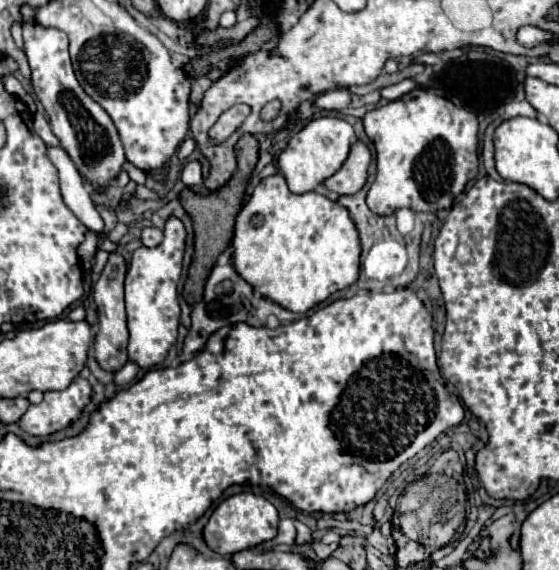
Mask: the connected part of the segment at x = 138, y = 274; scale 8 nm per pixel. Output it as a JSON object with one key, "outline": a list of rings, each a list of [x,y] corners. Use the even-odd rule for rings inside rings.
{"outline":[[[169,218],[165,224],[165,238],[157,248],[137,248],[133,252],[127,276],[125,276],[125,306],[129,324],[129,360],[135,360],[141,368],[161,364],[169,348],[177,340],[179,328],[179,302],[177,280],[181,276],[181,260],[185,250],[185,228],[181,220]]]}

